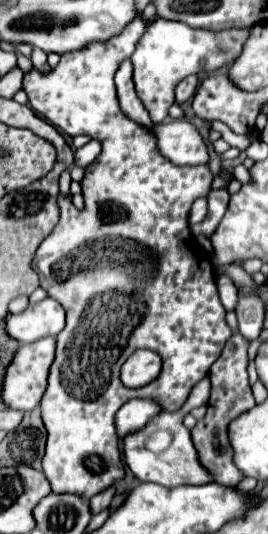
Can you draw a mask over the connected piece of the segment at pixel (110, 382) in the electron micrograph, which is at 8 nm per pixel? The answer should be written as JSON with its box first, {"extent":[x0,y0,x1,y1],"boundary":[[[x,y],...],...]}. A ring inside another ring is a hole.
{"extent":[23,20,233,498],"boundary":[[[133,20],[123,36],[103,44],[89,44],[79,52],[61,54],[61,62],[47,74],[31,68],[23,78],[23,90],[29,96],[31,108],[47,122],[61,128],[69,136],[89,134],[103,142],[103,152],[93,166],[87,168],[81,188],[85,190],[85,208],[77,210],[69,198],[59,198],[61,220],[53,232],[37,248],[35,270],[41,278],[41,288],[67,312],[67,326],[57,336],[57,354],[51,366],[49,386],[41,400],[41,416],[47,428],[47,448],[43,456],[43,472],[55,494],[77,494],[91,498],[125,476],[115,436],[113,416],[123,402],[137,396],[159,398],[165,410],[181,408],[191,388],[209,374],[211,364],[219,358],[223,344],[233,334],[225,322],[225,308],[219,302],[215,286],[215,268],[209,254],[195,242],[189,230],[189,210],[195,198],[207,196],[211,172],[203,166],[175,166],[159,156],[155,136],[147,128],[125,118],[115,96],[113,76],[119,64],[135,52],[147,24]],[[149,348],[163,360],[161,374],[143,388],[127,388],[119,380],[119,368],[137,350]]]}

